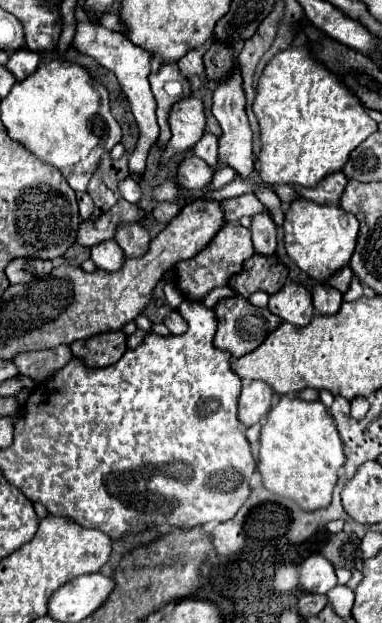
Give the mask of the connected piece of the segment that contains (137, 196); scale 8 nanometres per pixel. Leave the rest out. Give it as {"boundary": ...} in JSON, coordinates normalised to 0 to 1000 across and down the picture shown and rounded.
{"boundary":[[[327,286],[327,289],[317,292],[317,315],[322,315],[327,321],[359,327],[359,324],[374,318],[374,305],[369,305],[369,299],[364,299],[359,289]]]}

